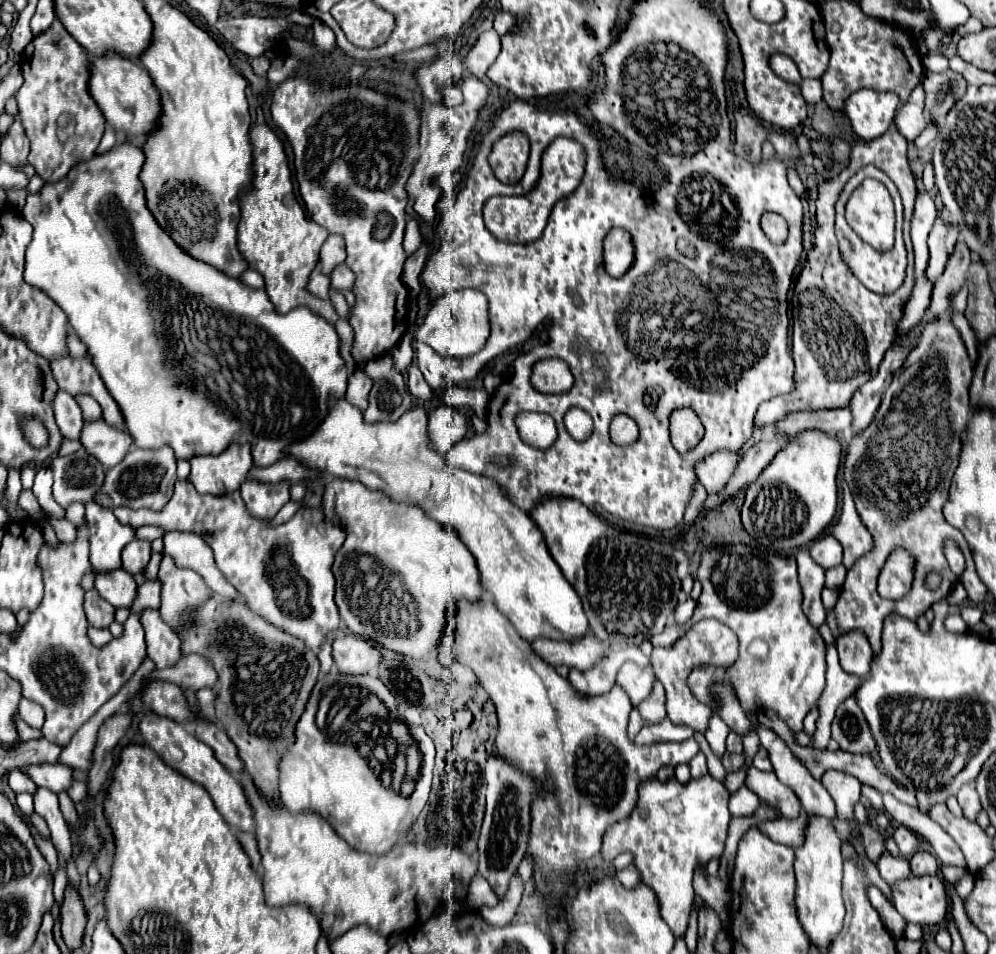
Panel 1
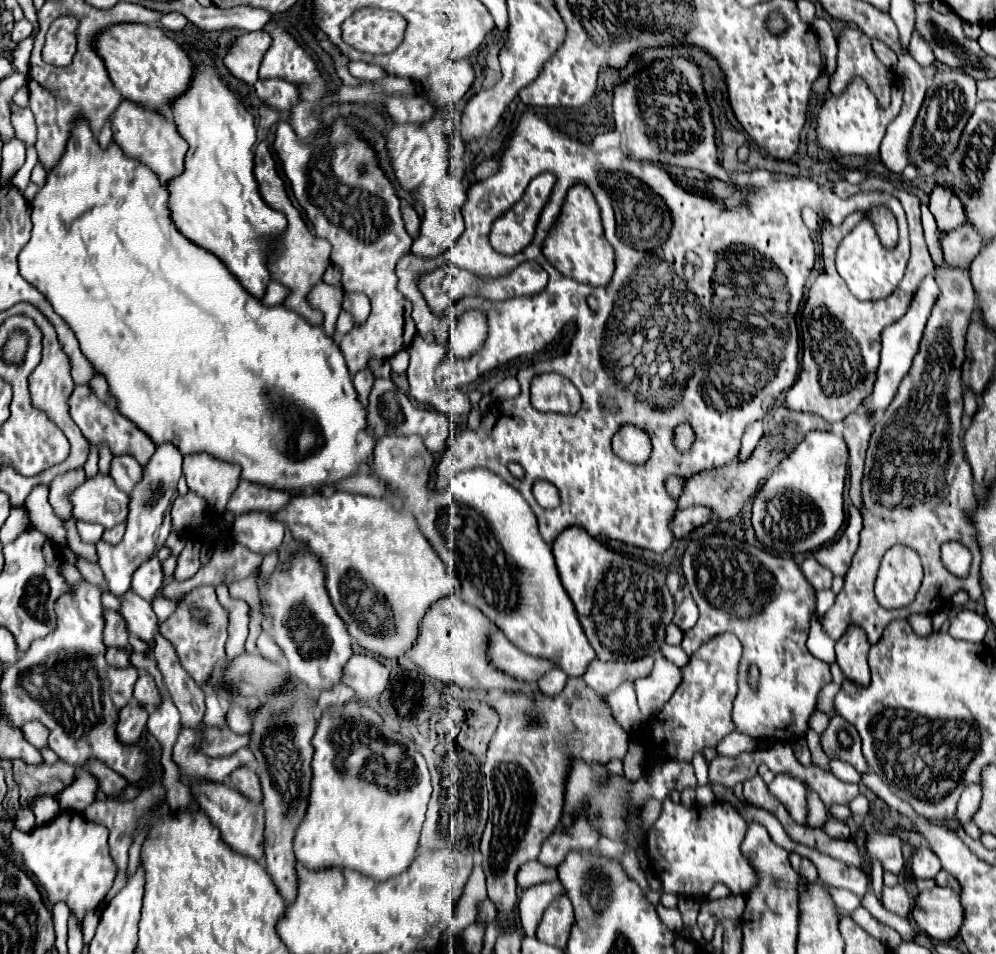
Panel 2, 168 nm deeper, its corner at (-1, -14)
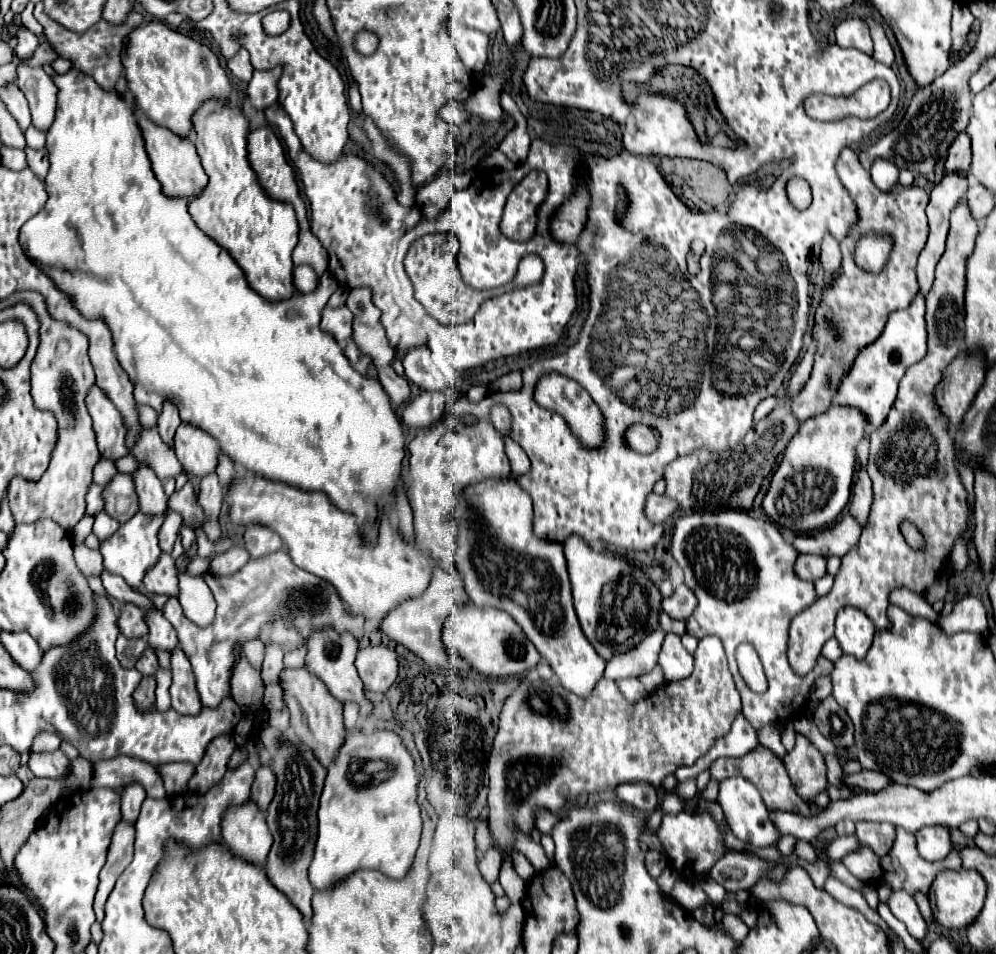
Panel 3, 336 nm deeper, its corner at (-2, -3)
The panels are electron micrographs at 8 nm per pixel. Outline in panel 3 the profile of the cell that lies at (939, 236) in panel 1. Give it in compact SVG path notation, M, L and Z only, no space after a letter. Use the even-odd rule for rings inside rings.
M961 133L949 149L949 157L945 161L945 175L949 173L969 175L969 165L971 165L971 145L969 145L969 137Z

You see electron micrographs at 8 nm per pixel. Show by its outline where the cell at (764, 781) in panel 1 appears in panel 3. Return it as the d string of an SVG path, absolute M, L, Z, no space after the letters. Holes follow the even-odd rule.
M797 733L795 747L783 757L783 763L795 793L803 801L811 803L815 795L827 789L829 781L827 781L827 767L823 755L805 735Z

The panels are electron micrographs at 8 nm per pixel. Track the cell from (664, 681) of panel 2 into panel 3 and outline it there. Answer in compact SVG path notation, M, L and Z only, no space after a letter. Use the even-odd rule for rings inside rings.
M673 633L665 635L661 653L659 653L659 667L663 671L665 683L685 679L693 671L693 655L685 651L681 639Z

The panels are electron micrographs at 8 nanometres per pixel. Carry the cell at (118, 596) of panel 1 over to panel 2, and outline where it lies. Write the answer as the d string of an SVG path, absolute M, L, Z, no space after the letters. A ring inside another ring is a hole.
M132 590L122 596L122 616L126 618L128 622L128 632L138 636L140 640L148 642L148 644L154 644L154 636L158 634L158 616L154 620L154 610L152 606L142 600L140 596L134 596Z

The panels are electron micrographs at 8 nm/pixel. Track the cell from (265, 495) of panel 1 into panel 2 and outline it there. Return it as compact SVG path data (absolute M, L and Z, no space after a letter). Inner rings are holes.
M248 512L234 520L232 538L248 550L266 556L280 548L284 526L268 512Z

